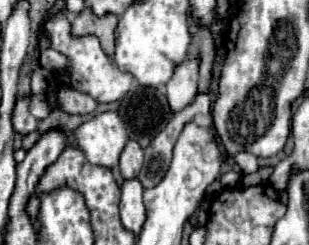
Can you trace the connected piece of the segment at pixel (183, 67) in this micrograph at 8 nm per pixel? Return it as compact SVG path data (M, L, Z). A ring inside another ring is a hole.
M186 58L174 68L174 74L166 84L166 96L172 112L180 112L194 100L198 86L198 68L200 68L198 58Z

